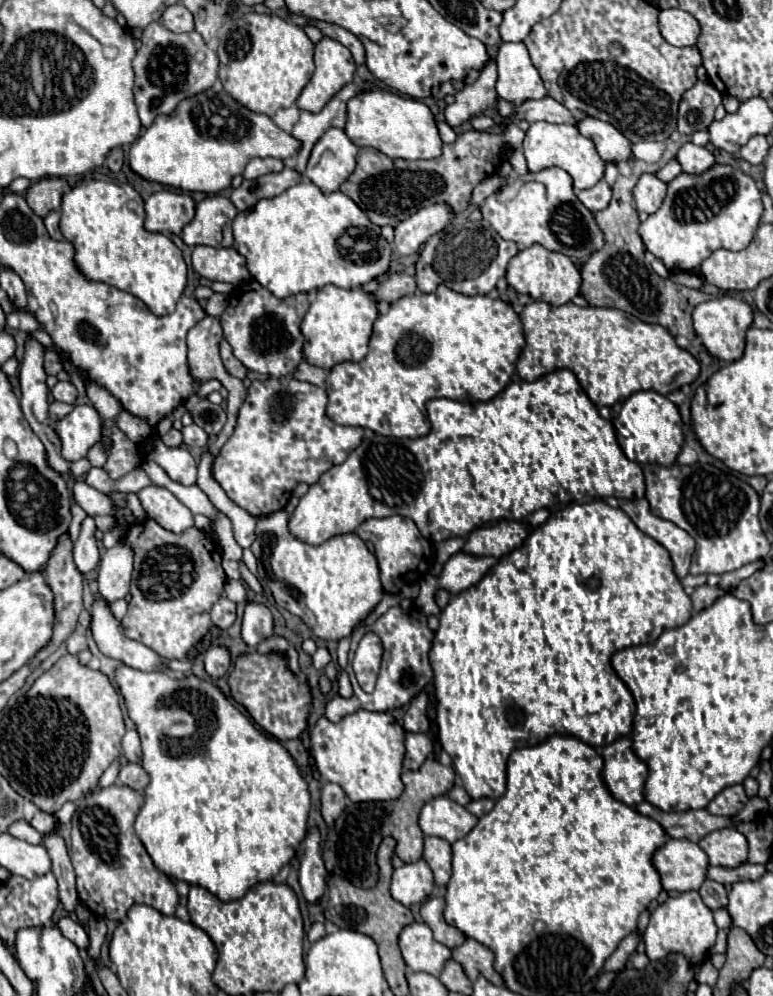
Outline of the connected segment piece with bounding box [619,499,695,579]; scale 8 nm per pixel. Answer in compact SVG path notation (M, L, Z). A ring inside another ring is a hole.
M645 499L619 501L619 507L633 519L633 523L645 535L653 537L655 541L659 541L669 551L673 567L675 567L675 575L679 579L683 579L689 573L691 557L695 553L695 541L693 541L693 537L687 531L679 529L675 523L655 517L649 511L649 503Z

